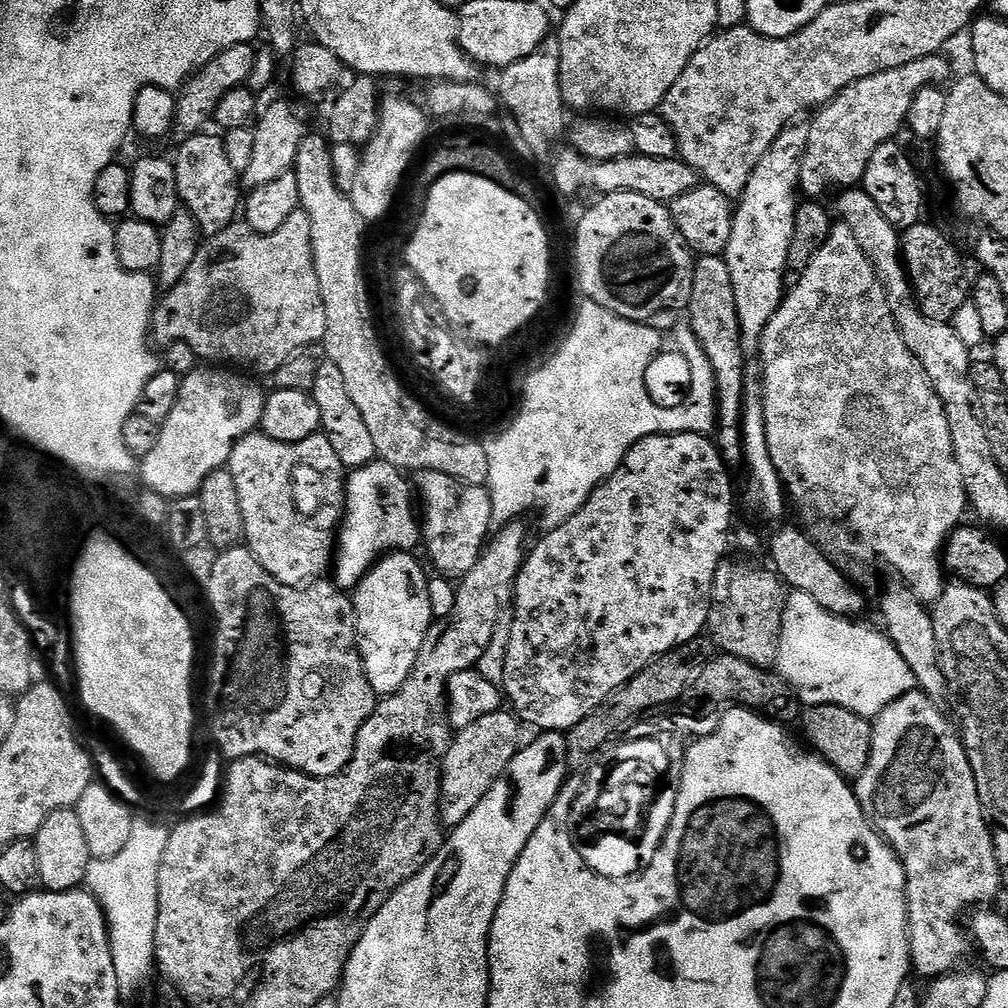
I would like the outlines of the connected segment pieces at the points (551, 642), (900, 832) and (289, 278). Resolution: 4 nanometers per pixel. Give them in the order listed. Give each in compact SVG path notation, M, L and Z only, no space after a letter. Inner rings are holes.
M674 432L663 436L647 436L639 440L626 454L619 470L599 484L591 498L566 522L557 528L545 531L540 541L531 545L524 565L516 579L514 609L516 621L510 624L512 633L506 650L506 670L502 691L511 711L525 725L540 732L563 732L578 726L586 714L593 712L610 694L614 694L626 682L630 682L646 666L653 664L659 656L673 652L682 644L689 644L705 631L708 609L712 607L712 583L718 566L729 555L728 535L732 532L732 507L736 496L732 493L732 480L728 477L729 465L720 457L720 449L707 435L698 432Z
M919 690L907 692L902 698L890 702L886 710L882 710L880 716L875 717L872 725L872 745L870 746L870 762L866 762L866 770L854 781L854 791L858 802L864 811L864 817L868 819L873 828L884 837L887 844L892 847L896 857L900 859L900 865L906 874L906 898L908 899L908 955L911 967L920 976L935 978L945 976L948 972L955 972L960 964L968 956L968 944L970 936L956 919L977 906L988 906L992 899L1002 892L1000 879L998 878L998 865L994 863L994 842L992 841L992 828L986 819L986 813L982 802L978 798L978 786L974 782L974 770L968 761L968 755L964 749L964 741L960 739L960 733L954 727L953 721L940 713L941 705L931 700L926 693Z
M302 210L290 214L286 222L280 229L274 230L274 234L258 234L253 228L249 228L243 222L237 222L230 225L222 234L205 239L197 250L197 256L191 263L189 270L183 275L182 280L169 292L163 293L159 297L158 303L152 310L152 326L150 336L153 341L160 344L176 344L181 340L188 344L188 348L196 356L201 356L204 362L219 362L221 365L231 365L236 370L248 370L244 368L253 368L256 372L268 372L274 374L278 366L283 366L285 362L290 362L294 354L298 354L304 348L311 344L319 344L326 334L326 306L322 302L322 290L318 282L318 274L314 270L312 261L312 231L310 230L310 218Z

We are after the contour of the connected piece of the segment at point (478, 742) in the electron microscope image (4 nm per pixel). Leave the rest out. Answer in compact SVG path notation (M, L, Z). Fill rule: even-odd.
M501 710L486 714L486 718L478 718L474 726L466 726L453 735L452 744L442 761L440 777L440 818L445 825L461 824L470 810L486 798L490 786L500 779L522 747L520 728L521 721L511 711Z

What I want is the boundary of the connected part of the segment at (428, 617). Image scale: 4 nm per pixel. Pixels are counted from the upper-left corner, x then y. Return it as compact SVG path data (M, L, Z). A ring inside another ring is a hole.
M408 550L390 552L383 556L362 578L362 582L354 589L352 605L356 611L356 633L360 639L360 657L366 670L366 678L376 692L377 697L392 696L410 678L410 670L418 662L418 654L422 650L428 630L434 623L430 610L430 594L428 593L429 573L424 573L425 565L412 557Z

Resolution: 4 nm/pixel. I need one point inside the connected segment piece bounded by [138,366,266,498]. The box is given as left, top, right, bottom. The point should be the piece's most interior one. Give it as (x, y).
(215, 409)

